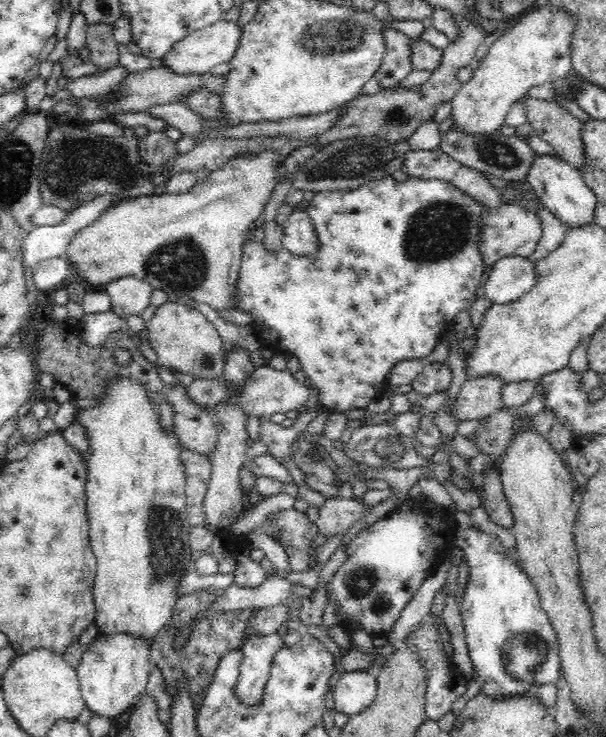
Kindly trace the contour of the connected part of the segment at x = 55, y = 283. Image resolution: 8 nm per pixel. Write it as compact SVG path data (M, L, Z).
M61 257L48 258L33 268L34 284L40 292L51 294L69 279L69 266Z

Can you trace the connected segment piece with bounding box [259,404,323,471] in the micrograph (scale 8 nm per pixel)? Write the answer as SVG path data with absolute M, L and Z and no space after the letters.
M319 404L306 413L298 414L290 427L274 423L269 418L262 418L259 432L260 440L267 446L267 453L282 464L287 471L295 470L292 451L290 451L292 443L299 440L300 434L306 431L308 424L316 418L317 413L322 409L323 406Z

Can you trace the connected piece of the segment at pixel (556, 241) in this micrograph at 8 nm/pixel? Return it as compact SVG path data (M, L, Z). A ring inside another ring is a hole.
M540 206L538 212L539 220L541 221L542 234L539 240L539 245L536 250L529 256L532 262L546 258L553 250L556 250L562 241L569 228L556 218L553 212L550 212L546 206Z

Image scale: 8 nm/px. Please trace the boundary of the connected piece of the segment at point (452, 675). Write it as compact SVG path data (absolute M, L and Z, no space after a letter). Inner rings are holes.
M428 614L428 619L422 620L420 624L416 624L416 628L406 636L407 645L416 645L420 659L422 659L422 667L426 667L426 704L425 711L428 719L440 720L442 716L448 714L452 710L452 704L466 694L468 690L468 680L461 675L456 665L452 663L450 657L444 655L442 645L440 645L438 637L438 627L433 616Z

